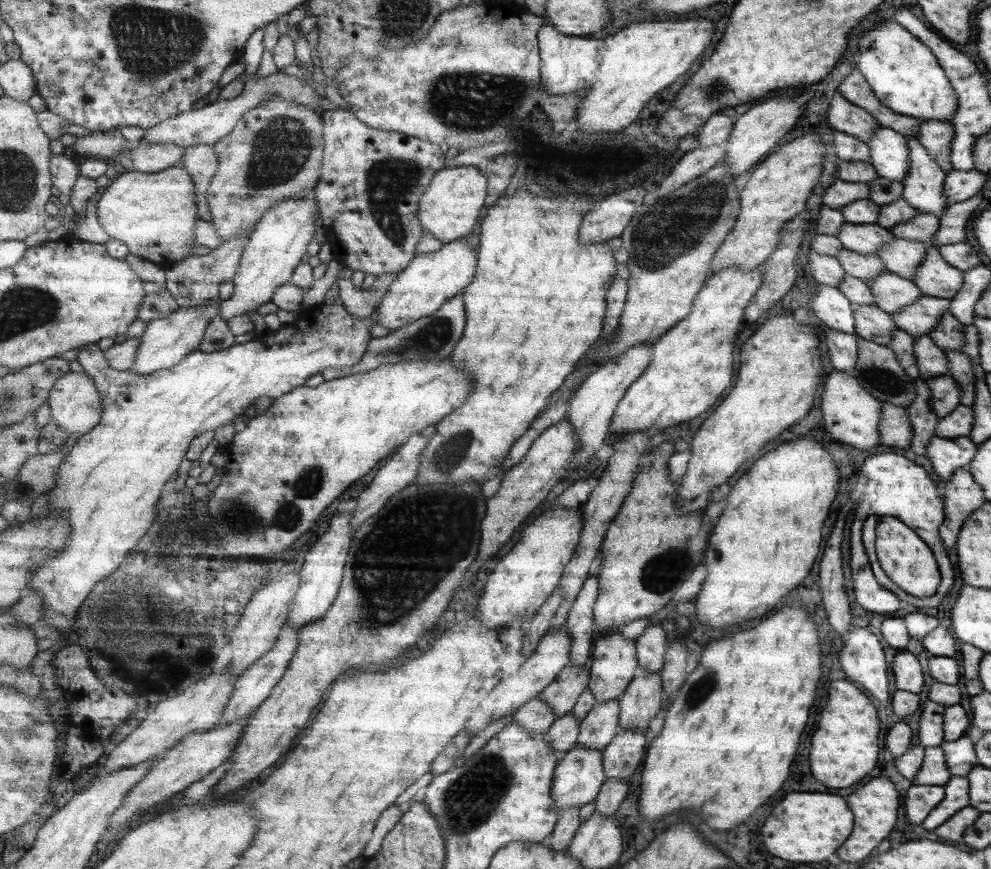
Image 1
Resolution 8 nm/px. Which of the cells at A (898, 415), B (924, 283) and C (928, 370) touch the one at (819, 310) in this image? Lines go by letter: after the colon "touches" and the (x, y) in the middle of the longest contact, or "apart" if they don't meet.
A: apart
B: apart
C: apart

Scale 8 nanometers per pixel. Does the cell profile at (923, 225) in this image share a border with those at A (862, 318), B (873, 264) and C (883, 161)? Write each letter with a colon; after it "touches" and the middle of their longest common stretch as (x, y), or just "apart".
A: apart
B: apart
C: apart

